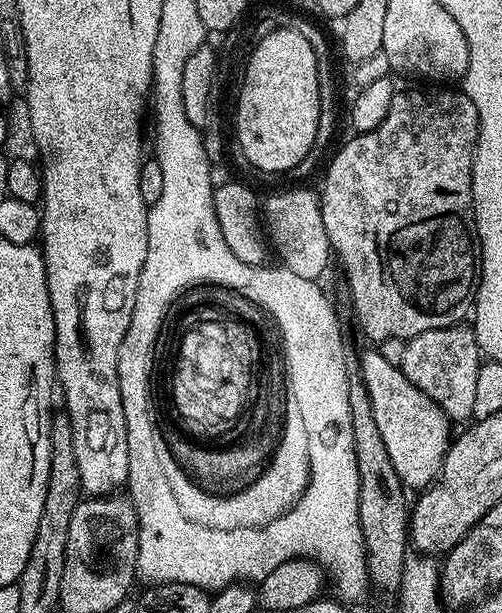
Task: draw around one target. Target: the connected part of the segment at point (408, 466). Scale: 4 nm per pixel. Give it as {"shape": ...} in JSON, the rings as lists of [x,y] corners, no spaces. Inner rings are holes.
{"shape":[[[378,350],[365,353],[357,371],[369,394],[381,442],[385,442],[385,450],[389,450],[389,462],[393,462],[393,470],[397,470],[404,489],[423,490],[434,484],[443,470],[443,459],[451,449],[453,421],[437,402],[411,384],[400,366],[387,362]]]}

